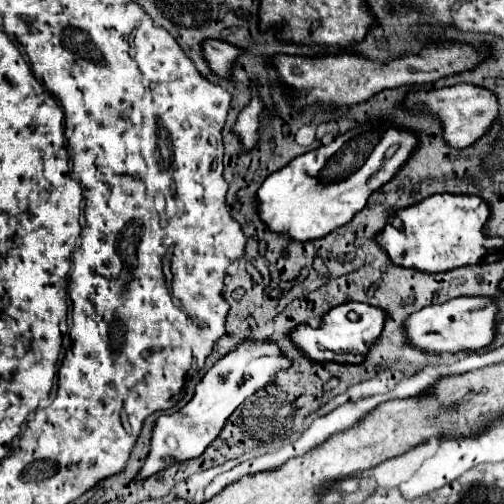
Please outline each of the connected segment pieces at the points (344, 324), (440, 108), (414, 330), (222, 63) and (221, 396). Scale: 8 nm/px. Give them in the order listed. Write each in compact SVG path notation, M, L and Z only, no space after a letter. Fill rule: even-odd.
M343 303L323 315L323 325L313 329L309 325L299 325L291 337L307 353L311 361L335 361L335 363L363 363L371 341L379 339L387 319L387 311L371 307L369 303Z
M461 83L455 87L443 87L443 89L433 89L433 91L417 91L409 93L407 97L407 107L413 109L425 109L429 113L435 113L441 119L443 125L443 137L451 147L469 147L473 145L491 125L495 123L495 117L499 115L499 101L495 93L489 89Z
M455 297L441 305L425 307L405 321L405 337L409 345L423 353L461 353L487 347L497 335L497 303L491 297Z
M217 39L205 41L203 51L205 51L205 59L209 61L211 69L217 75L229 75L235 59L241 55L241 51L237 47L227 45L225 41L217 41Z
M245 339L241 341L233 351L229 351L225 357L217 359L211 369L201 377L197 383L197 391L193 399L179 409L173 415L161 415L155 423L153 437L151 437L151 451L145 459L145 465L141 469L141 477L149 477L161 469L167 467L165 457L171 457L171 463L181 463L193 457L199 457L211 441L221 433L227 417L255 391L263 389L273 381L273 377L281 369L289 369L291 359L281 351L281 347L275 341L253 341Z

